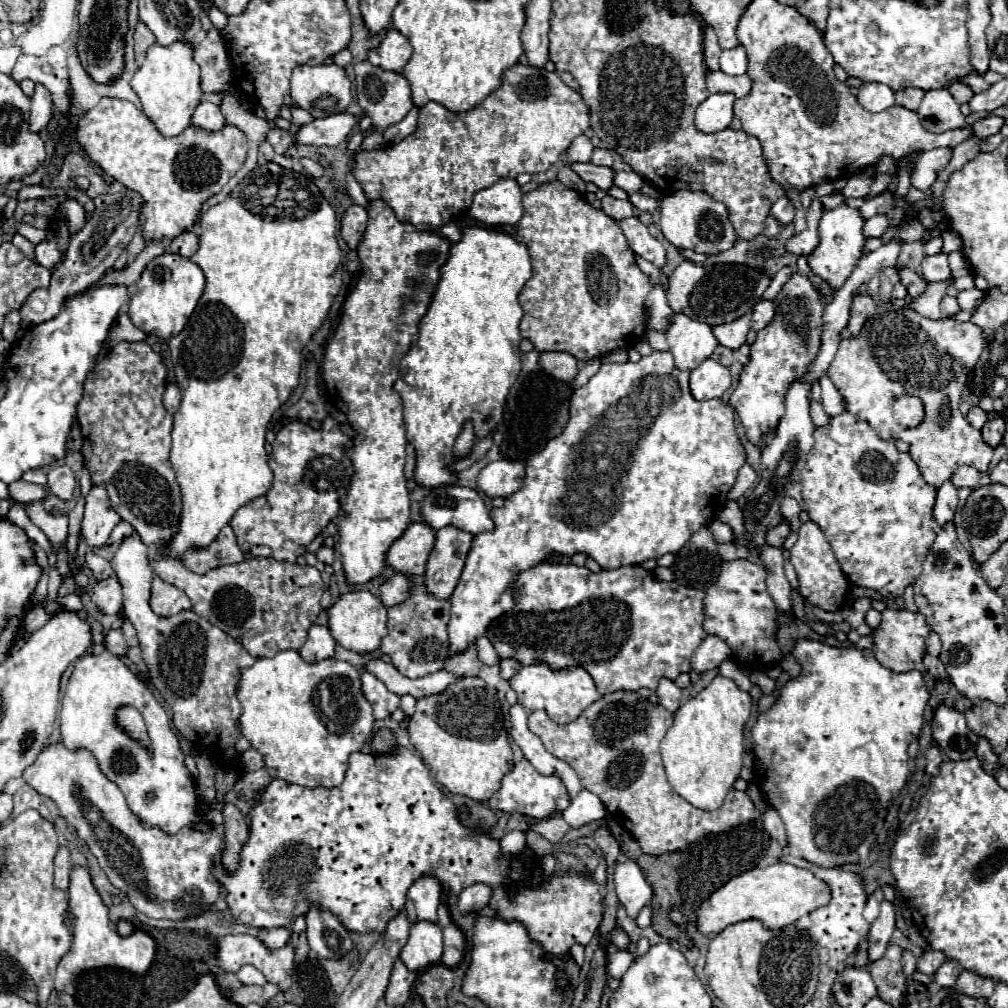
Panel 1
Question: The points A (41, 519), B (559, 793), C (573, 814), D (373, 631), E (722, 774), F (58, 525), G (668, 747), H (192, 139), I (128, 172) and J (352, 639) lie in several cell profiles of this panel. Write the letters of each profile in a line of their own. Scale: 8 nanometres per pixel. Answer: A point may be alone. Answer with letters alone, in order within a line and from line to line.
A F
B
C
D J
E G
H I

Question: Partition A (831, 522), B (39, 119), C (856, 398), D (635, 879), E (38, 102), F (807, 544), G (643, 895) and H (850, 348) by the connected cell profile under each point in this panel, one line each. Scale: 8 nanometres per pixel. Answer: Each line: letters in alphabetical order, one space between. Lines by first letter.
A
B E
C H
D G
F

